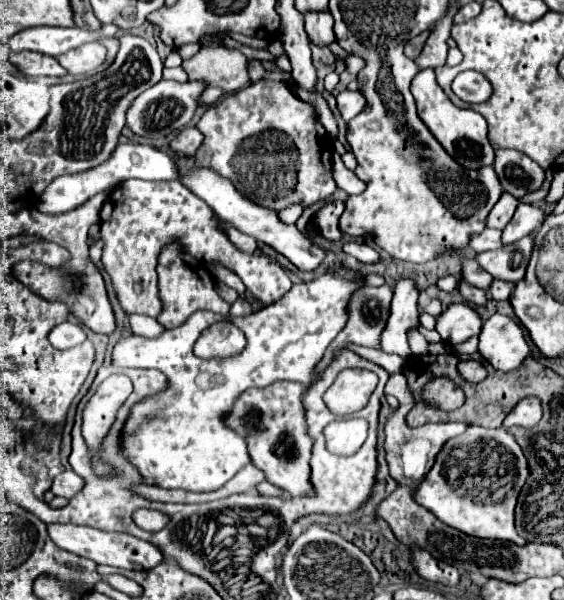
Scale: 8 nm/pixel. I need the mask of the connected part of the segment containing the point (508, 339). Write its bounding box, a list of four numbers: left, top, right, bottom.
[478,314,530,372]

